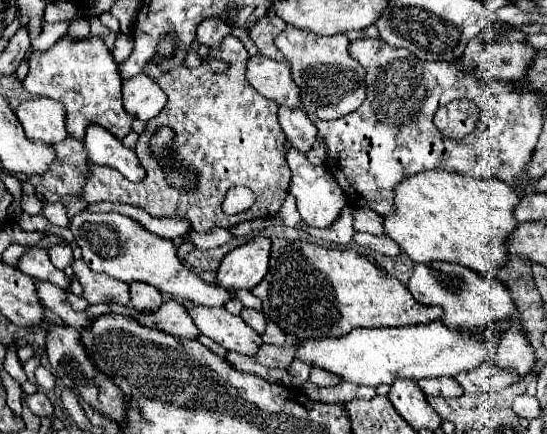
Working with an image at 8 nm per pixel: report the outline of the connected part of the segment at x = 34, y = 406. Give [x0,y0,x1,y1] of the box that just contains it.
[25,391,53,417]

